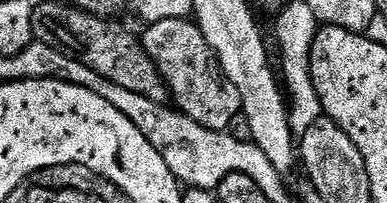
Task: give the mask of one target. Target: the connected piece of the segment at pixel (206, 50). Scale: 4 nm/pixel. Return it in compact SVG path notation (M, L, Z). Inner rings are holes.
M189 17L164 19L149 23L145 29L146 34L141 35L142 46L148 56L152 56L160 76L166 81L173 105L204 128L229 131L230 125L239 121L242 112L240 92L236 92L236 84L232 84L223 72L197 21Z

